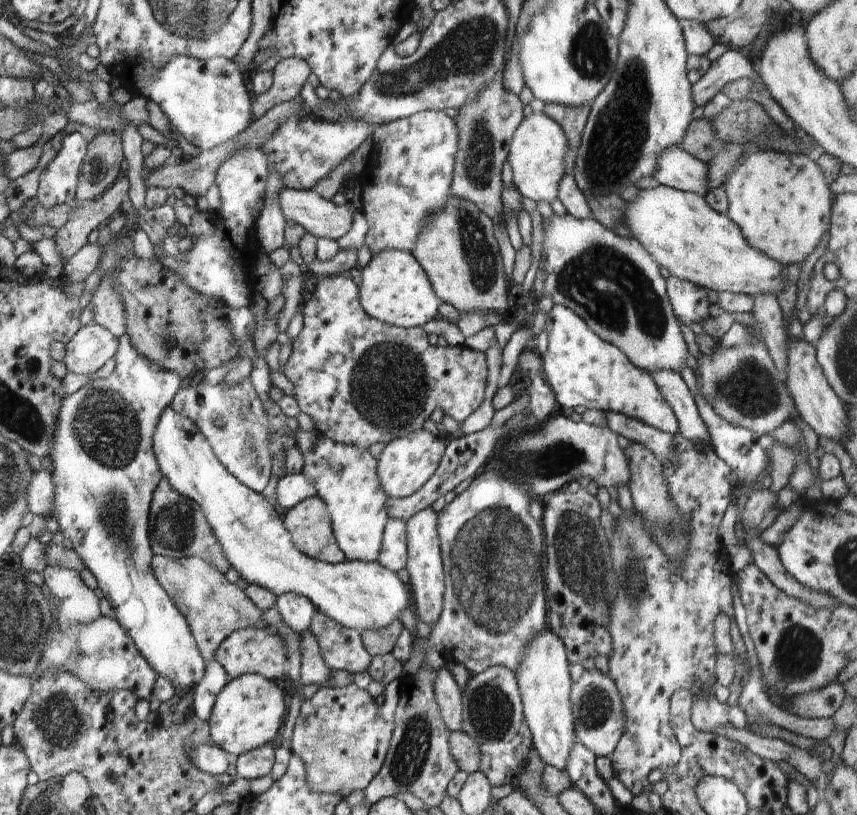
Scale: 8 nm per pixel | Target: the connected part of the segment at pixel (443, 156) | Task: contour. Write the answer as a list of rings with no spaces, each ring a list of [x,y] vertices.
[[[420,111],[405,119],[378,125],[371,134],[373,147],[364,171],[360,174],[362,212],[368,225],[365,243],[375,255],[383,250],[412,252],[420,229],[432,211],[439,211],[451,193],[458,131],[455,120],[444,111]]]

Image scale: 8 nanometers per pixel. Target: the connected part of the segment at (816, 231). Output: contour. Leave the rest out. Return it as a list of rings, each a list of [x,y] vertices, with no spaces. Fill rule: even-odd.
[[[772,149],[758,150],[741,157],[724,184],[728,196],[727,215],[736,223],[748,244],[781,265],[802,265],[818,246],[831,222],[833,194],[820,167],[808,155],[781,153]]]

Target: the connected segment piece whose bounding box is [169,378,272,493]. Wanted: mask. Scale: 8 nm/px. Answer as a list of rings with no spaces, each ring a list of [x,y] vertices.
[[[249,378],[235,387],[226,386],[223,382],[215,386],[203,382],[186,388],[182,386],[169,407],[196,424],[200,434],[210,443],[214,454],[230,474],[250,490],[263,492],[272,474],[267,441],[269,430],[262,400]]]

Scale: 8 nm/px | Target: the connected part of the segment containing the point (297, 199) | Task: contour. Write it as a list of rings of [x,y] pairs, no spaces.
[[[284,187],[277,194],[277,201],[285,221],[298,223],[315,237],[336,241],[353,225],[355,208],[352,202],[337,206],[314,190],[297,191]]]

